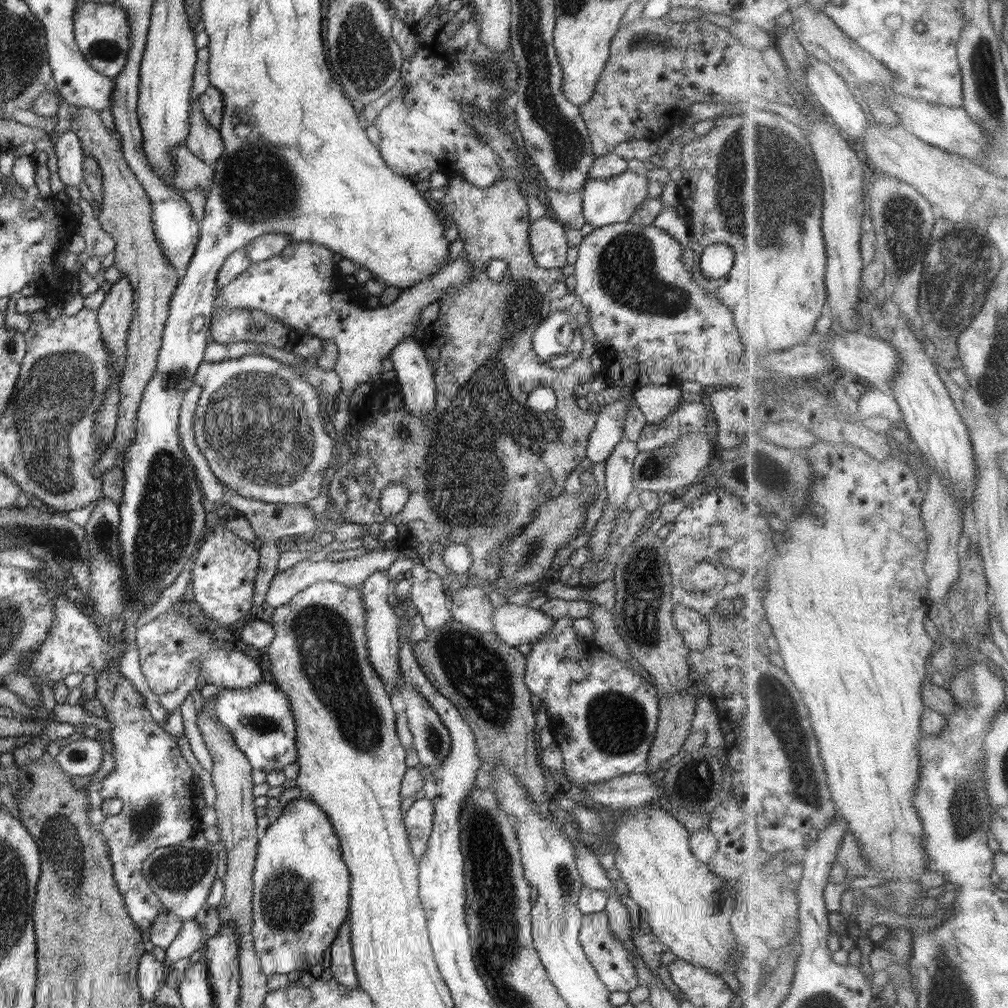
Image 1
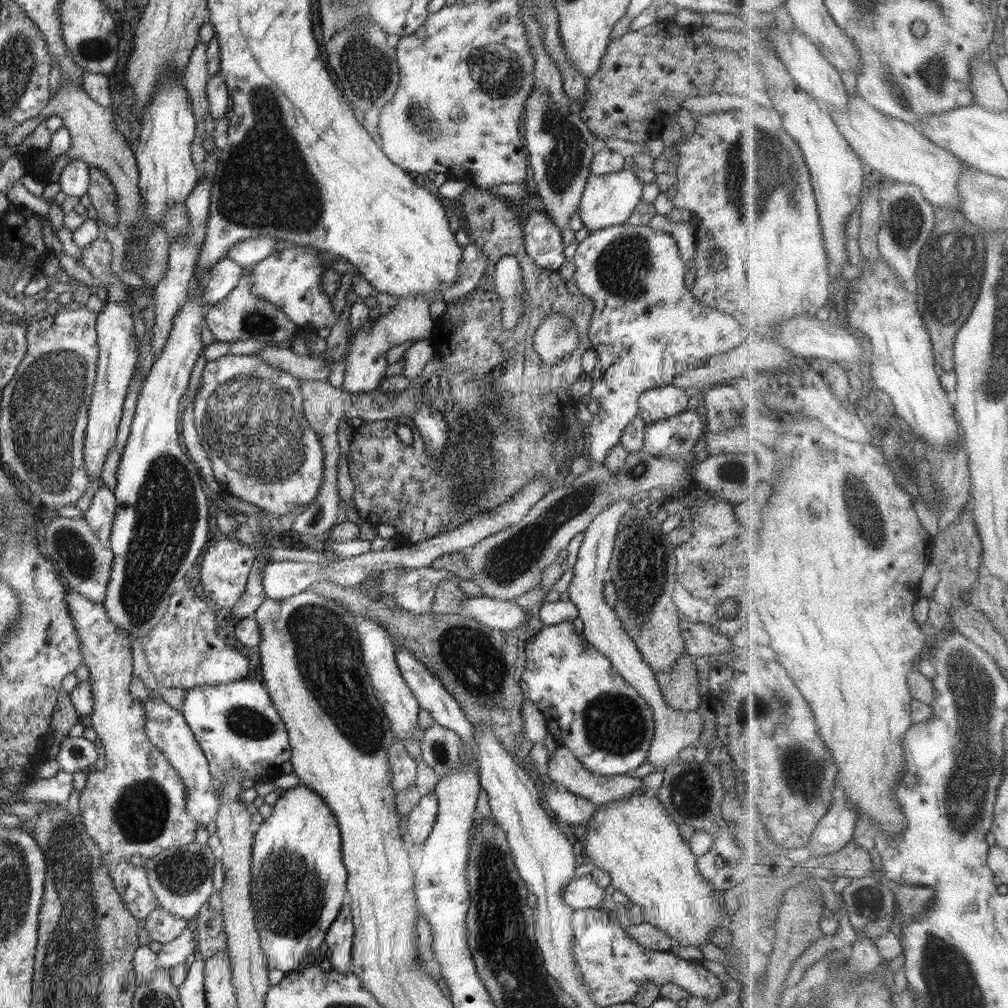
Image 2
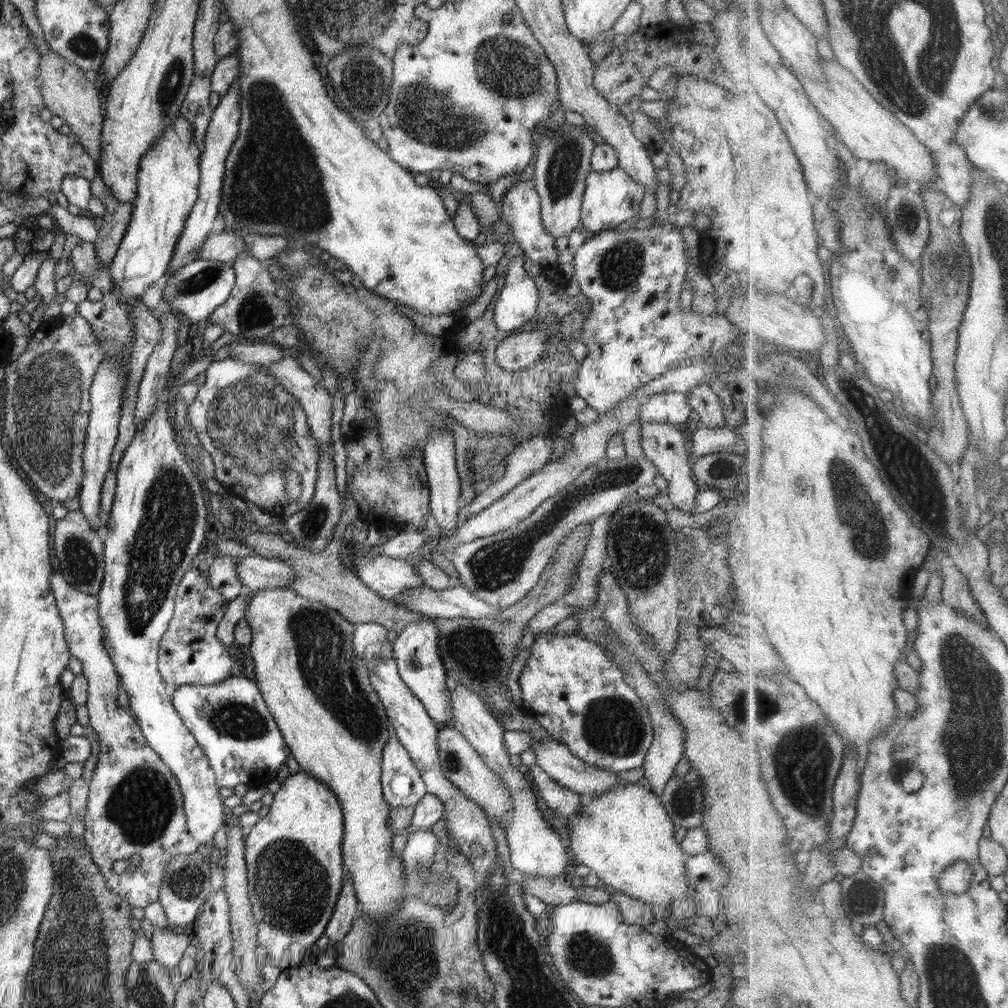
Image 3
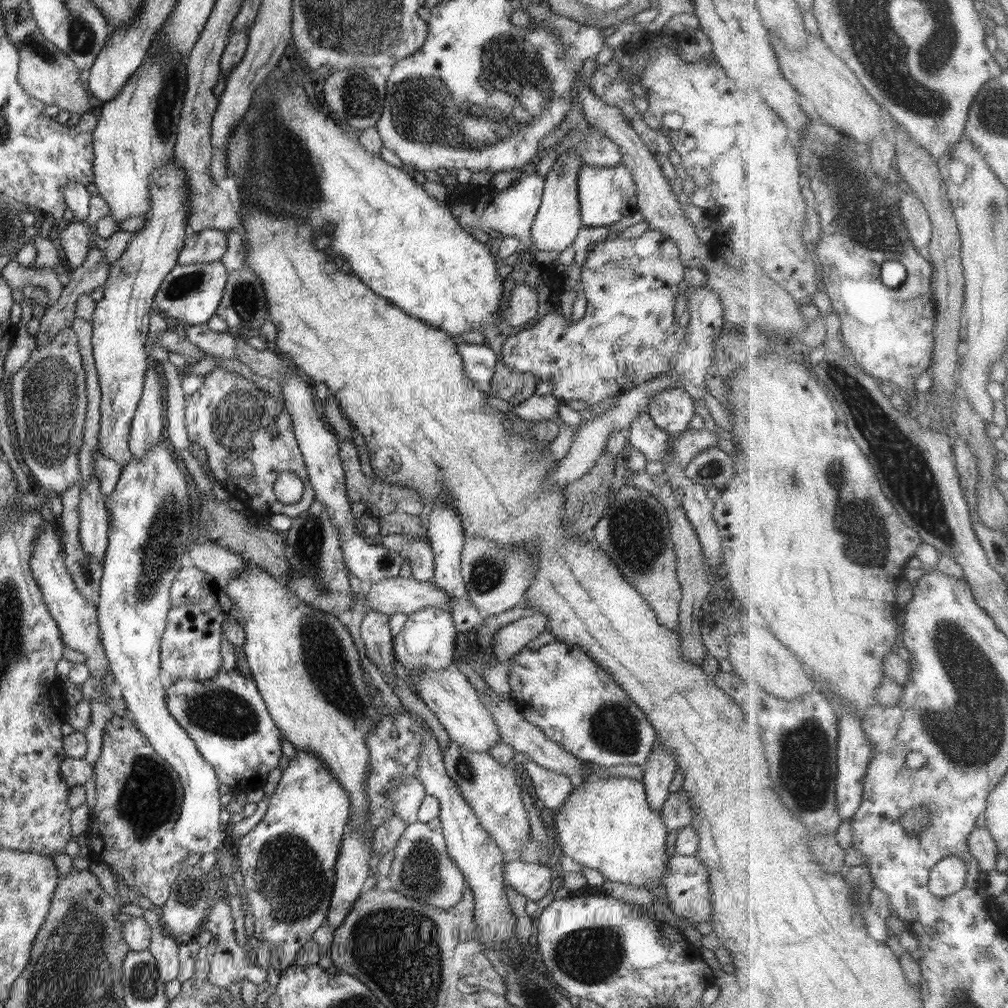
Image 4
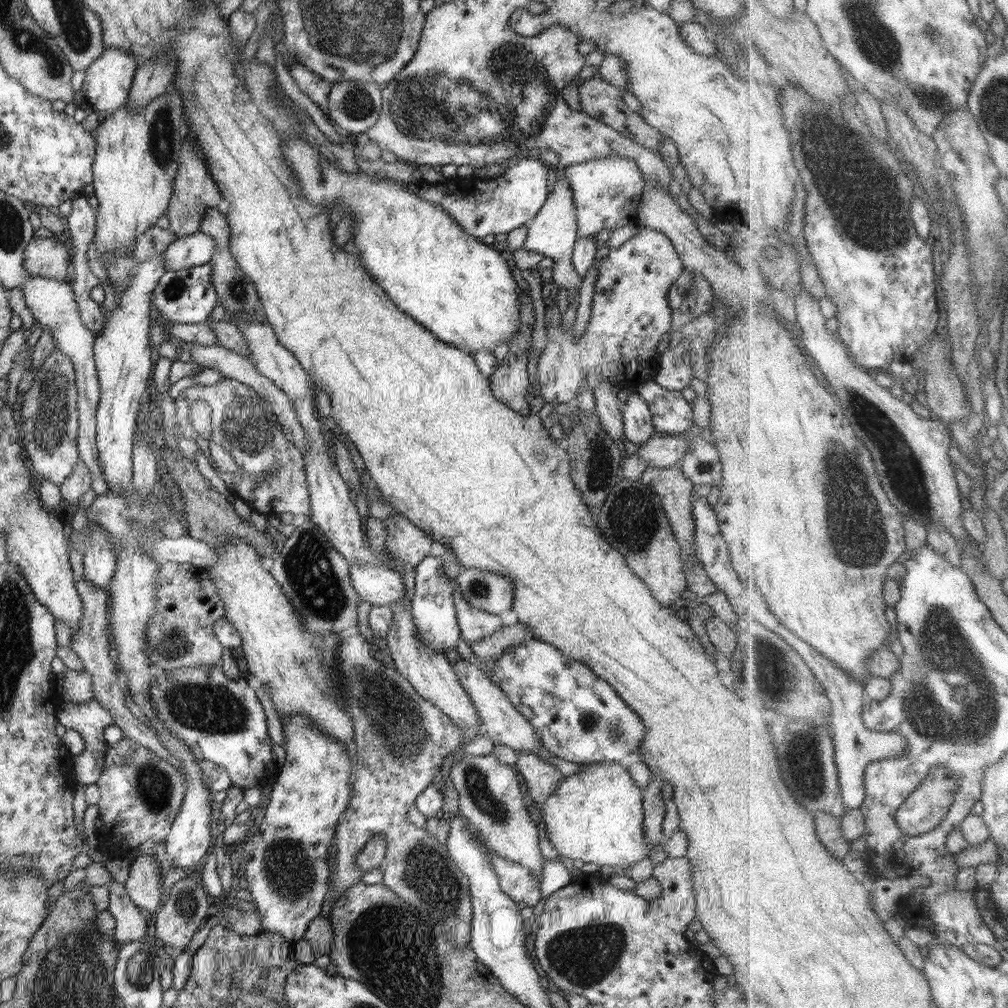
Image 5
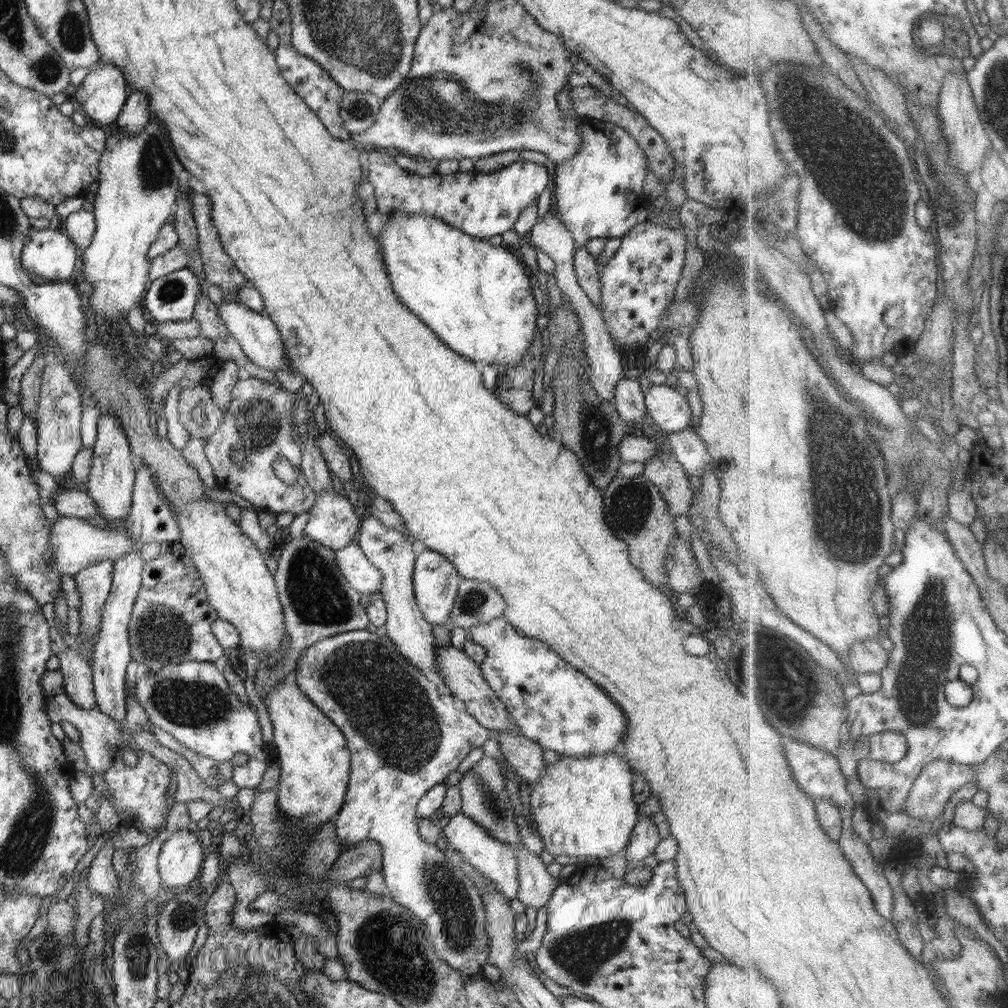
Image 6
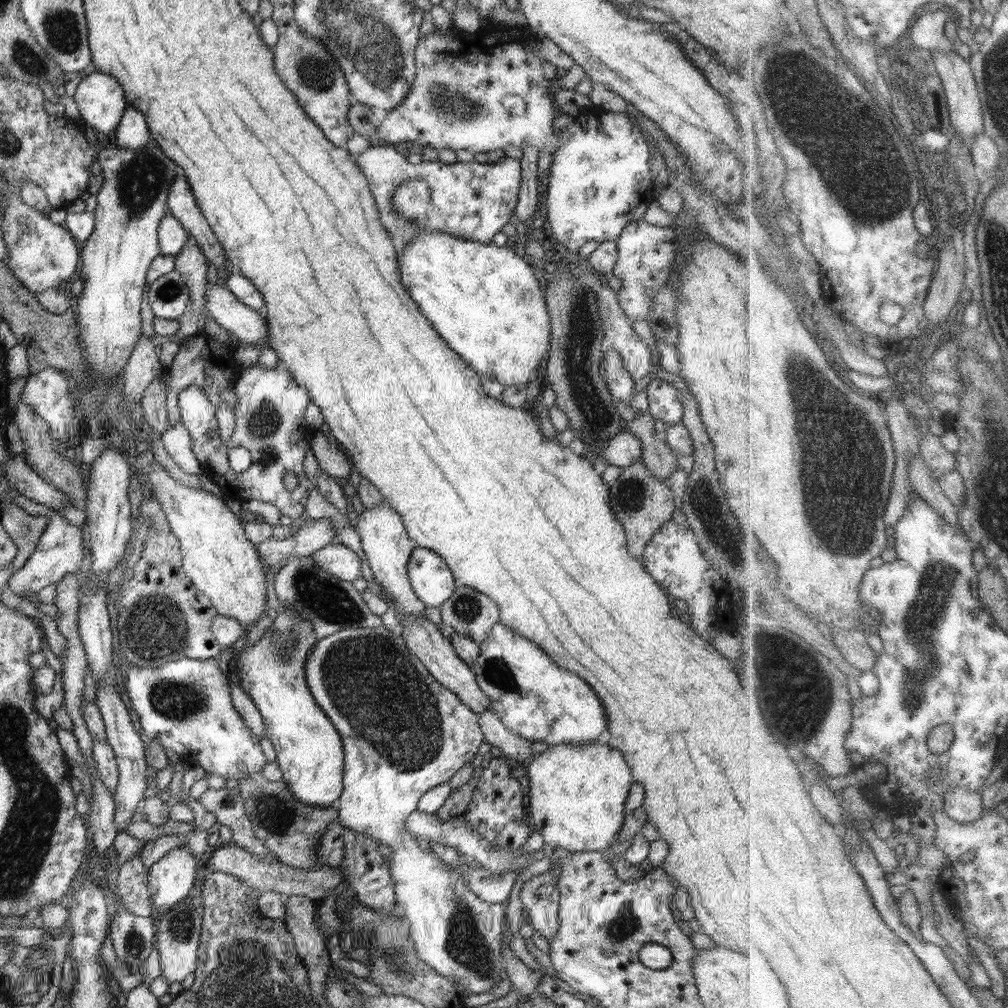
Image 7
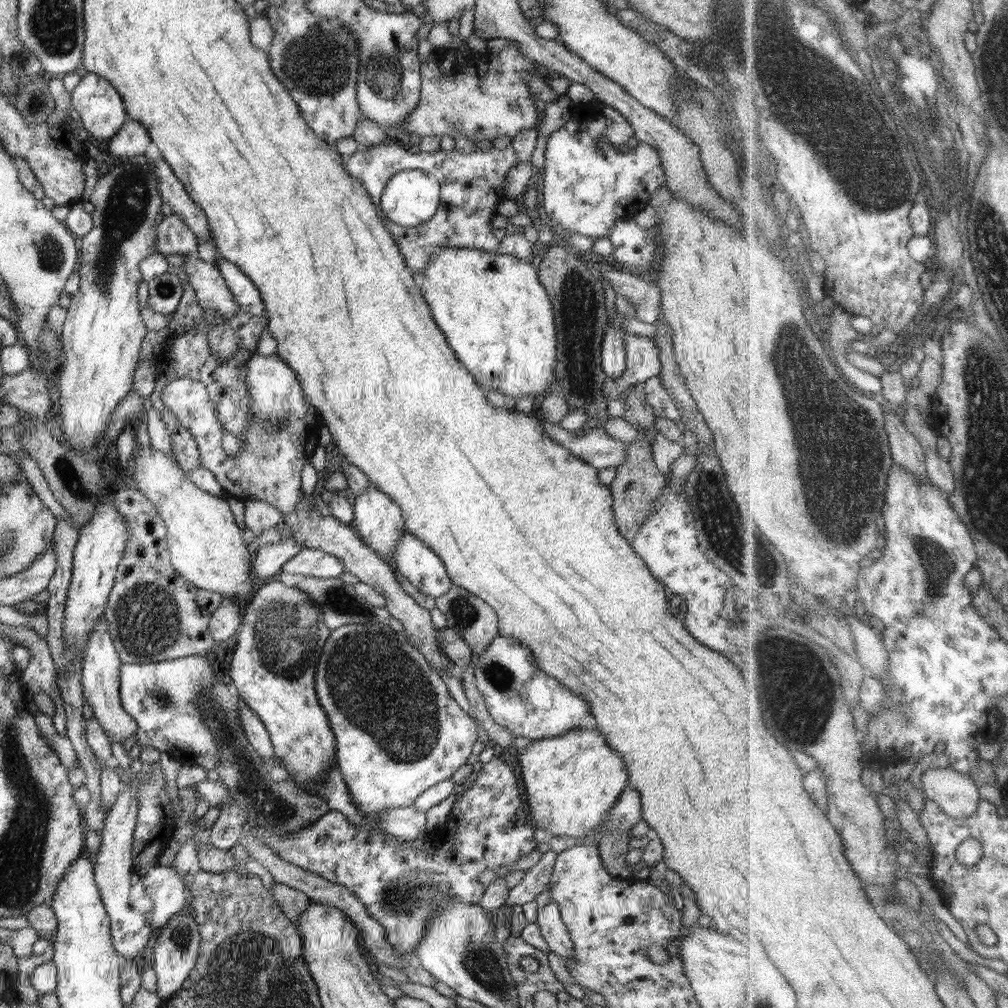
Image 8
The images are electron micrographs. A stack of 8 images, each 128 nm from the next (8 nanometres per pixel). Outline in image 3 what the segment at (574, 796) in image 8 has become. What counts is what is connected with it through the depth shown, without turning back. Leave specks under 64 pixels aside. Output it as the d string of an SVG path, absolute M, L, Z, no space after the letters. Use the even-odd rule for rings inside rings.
M623 780L623 783L619 784L619 786L615 786L613 790L586 799L582 808L580 808L580 810L578 810L569 820L568 826L570 835L569 850L574 853L574 863L588 866L591 874L596 874L597 878L600 878L610 890L622 892L622 894L626 894L626 896L630 896L630 898L636 898L636 900L642 900L642 902L652 904L652 906L654 906L652 912L654 912L656 921L664 920L664 918L672 916L677 923L680 922L680 925L683 925L686 923L686 920L690 920L690 918L697 916L698 912L696 912L696 905L694 905L694 897L692 897L694 891L692 891L692 887L690 887L690 881L688 881L688 877L686 877L686 867L684 867L689 856L683 852L681 844L678 844L674 838L676 826L674 822L670 820L670 815L666 813L661 797L656 795L656 793L652 793L649 788L643 787L640 782L627 783Z

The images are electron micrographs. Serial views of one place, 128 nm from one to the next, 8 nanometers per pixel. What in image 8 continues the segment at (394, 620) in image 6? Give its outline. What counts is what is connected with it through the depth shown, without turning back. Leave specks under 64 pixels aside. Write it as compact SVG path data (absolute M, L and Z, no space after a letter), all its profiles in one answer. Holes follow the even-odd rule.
M368 486L364 494L356 496L353 508L354 516L349 525L355 528L360 538L372 548L376 556L380 556L390 566L391 570L395 571L397 568L392 556L394 556L398 540L404 534L405 524L402 518L402 510L391 499L388 494L384 494L376 486Z

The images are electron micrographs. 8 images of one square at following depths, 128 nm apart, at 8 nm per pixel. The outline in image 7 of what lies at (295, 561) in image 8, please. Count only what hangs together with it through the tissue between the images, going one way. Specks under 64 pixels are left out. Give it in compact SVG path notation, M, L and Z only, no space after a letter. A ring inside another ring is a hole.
M341 542L314 552L312 559L316 565L339 579L354 582L356 578L362 577L360 556Z

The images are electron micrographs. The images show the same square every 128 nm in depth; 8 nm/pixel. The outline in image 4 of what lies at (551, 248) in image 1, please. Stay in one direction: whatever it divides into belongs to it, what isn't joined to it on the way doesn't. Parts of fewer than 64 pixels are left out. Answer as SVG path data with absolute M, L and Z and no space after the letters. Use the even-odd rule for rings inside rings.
M537 158L530 160L528 164L524 164L520 168L522 171L520 178L501 192L497 192L489 185L485 187L470 186L470 197L460 198L460 196L453 193L450 194L445 204L448 204L460 226L470 234L473 230L482 230L486 233L496 230L502 233L502 237L516 238L524 251L528 251L528 254L534 254L536 251L533 250L531 229L533 228L533 220L541 205L545 183L545 178L537 172L537 164Z

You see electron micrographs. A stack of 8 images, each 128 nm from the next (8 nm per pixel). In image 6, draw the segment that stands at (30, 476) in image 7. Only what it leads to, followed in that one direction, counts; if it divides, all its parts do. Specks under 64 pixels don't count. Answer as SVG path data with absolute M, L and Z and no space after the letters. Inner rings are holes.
M73 487L72 489L56 489L58 492L54 492L50 499L53 506L58 510L58 514L84 519L85 521L86 518L99 515L99 507L85 489Z

